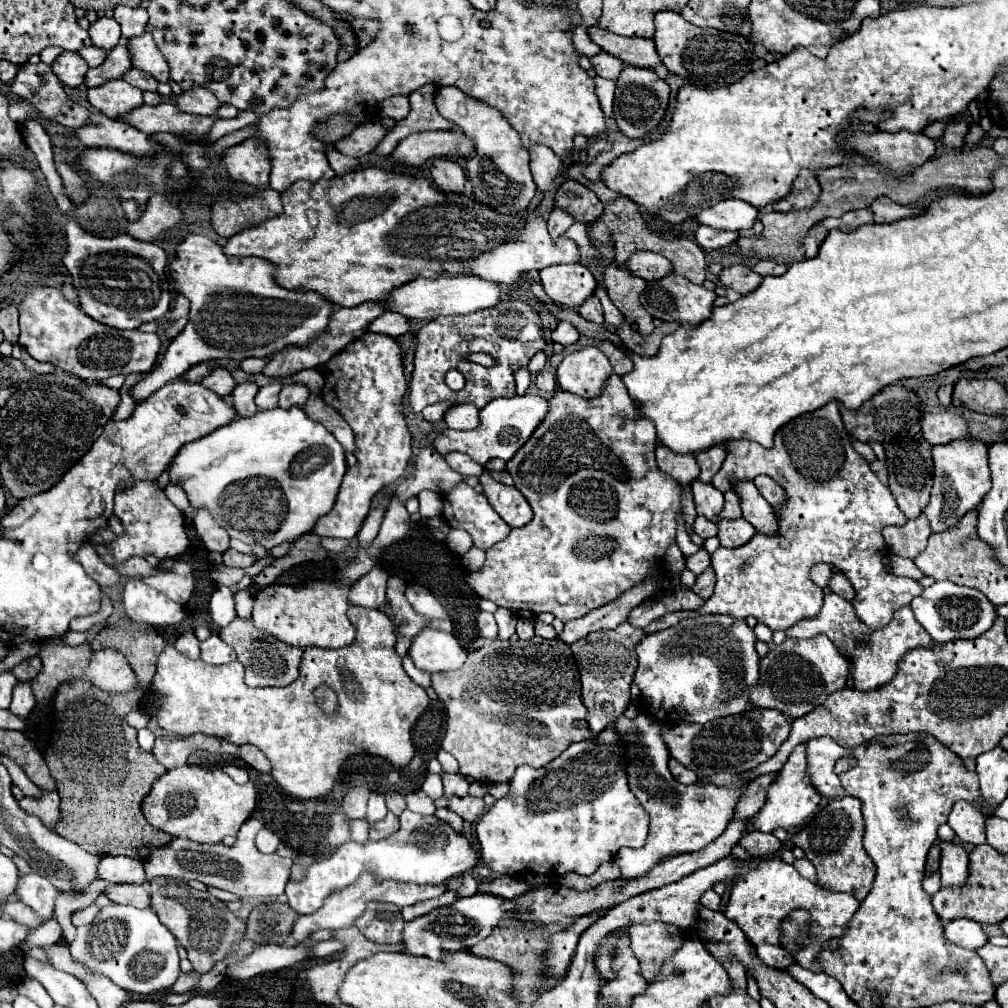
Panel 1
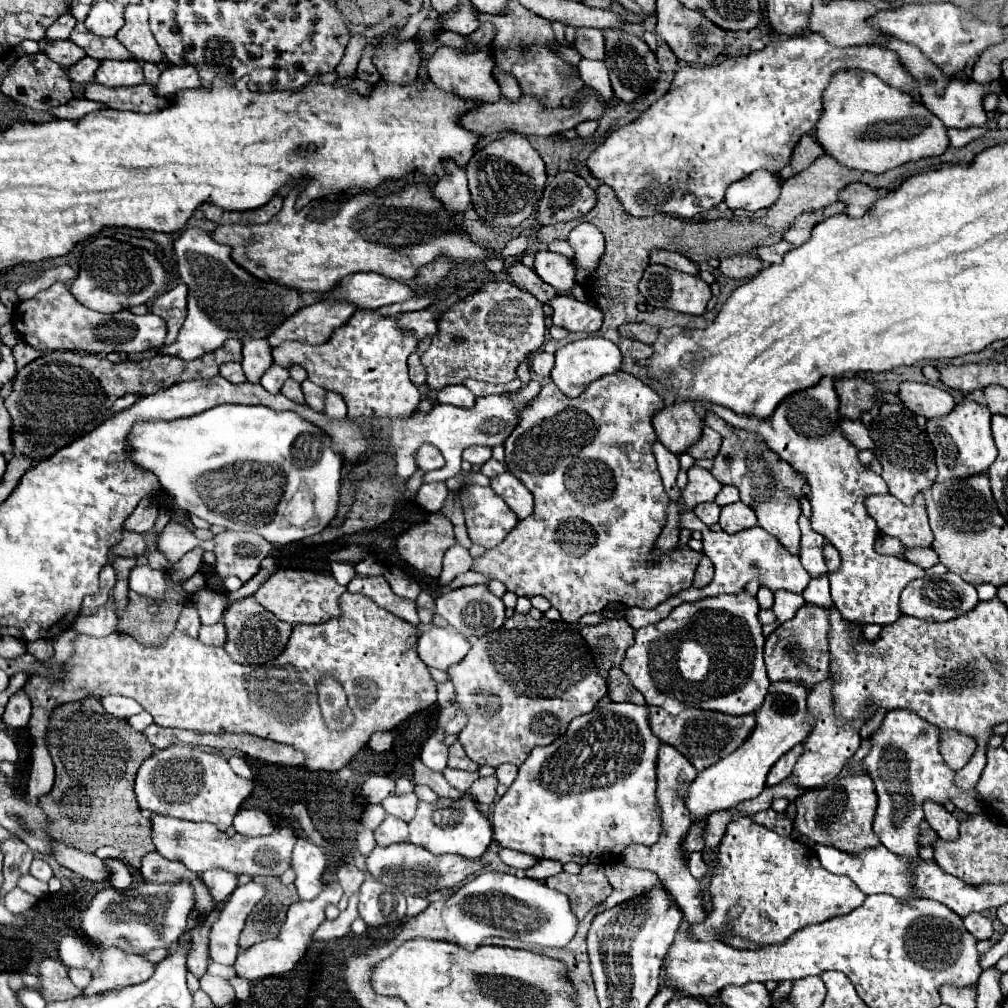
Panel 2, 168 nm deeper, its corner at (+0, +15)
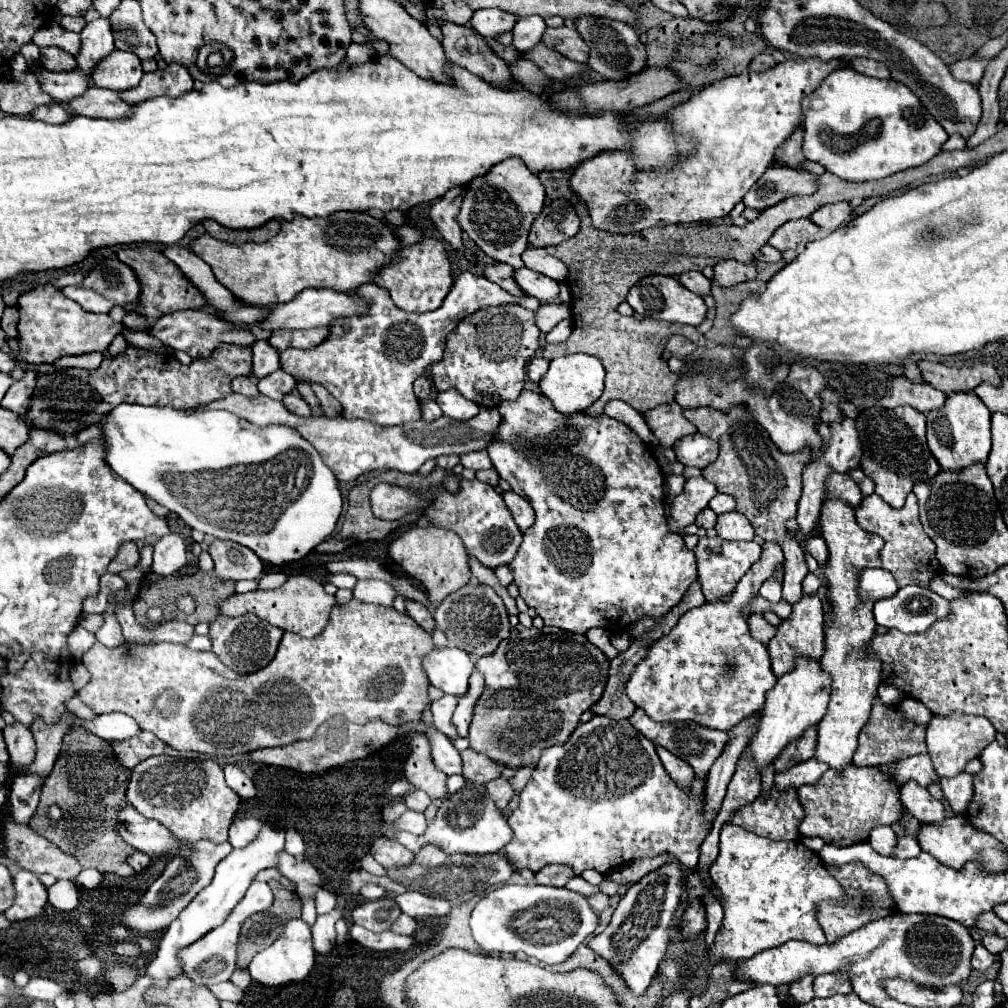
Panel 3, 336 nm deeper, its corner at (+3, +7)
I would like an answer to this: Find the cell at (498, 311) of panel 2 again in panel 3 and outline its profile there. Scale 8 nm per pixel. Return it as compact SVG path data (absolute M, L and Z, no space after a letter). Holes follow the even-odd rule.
M521 306L485 308L467 316L447 336L443 360L431 366L435 390L455 388L467 400L485 408L495 408L503 400L515 400L525 384L525 366L539 348L539 334L535 312Z

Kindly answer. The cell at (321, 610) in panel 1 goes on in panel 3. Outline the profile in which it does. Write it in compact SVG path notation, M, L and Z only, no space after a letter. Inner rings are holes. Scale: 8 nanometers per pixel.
M291 576L281 588L277 590L255 590L247 594L231 594L227 600L219 602L219 612L223 616L241 616L241 614L255 614L261 620L267 620L273 626L283 630L295 632L303 638L315 638L323 632L329 622L329 612L335 606L335 596L323 590L323 584L309 576Z

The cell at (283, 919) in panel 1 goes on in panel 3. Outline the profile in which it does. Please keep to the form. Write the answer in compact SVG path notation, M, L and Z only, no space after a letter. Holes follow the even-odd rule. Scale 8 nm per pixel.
M271 880L269 886L275 896L271 908L249 916L241 926L237 944L237 968L247 968L257 952L271 946L281 936L289 920L301 916L301 904L295 892L285 890L275 880Z

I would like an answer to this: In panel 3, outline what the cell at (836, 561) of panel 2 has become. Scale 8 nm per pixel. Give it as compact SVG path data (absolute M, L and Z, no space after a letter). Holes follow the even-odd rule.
M811 536L811 538L807 540L807 544L805 544L805 550L819 562L819 566L823 566L823 564L827 562L827 558L829 558L829 554L827 554L827 544L825 544L823 538Z

